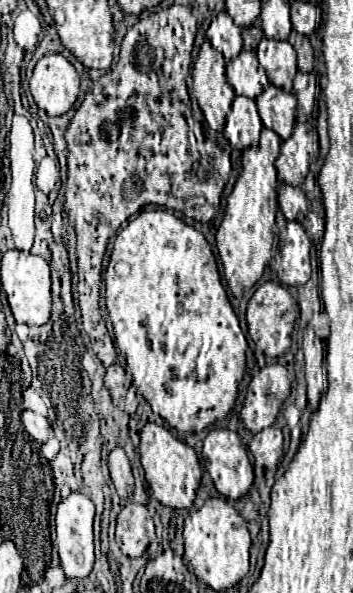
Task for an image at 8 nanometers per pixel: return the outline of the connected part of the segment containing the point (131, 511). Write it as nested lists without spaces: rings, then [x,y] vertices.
[[[135,502],[125,504],[117,516],[117,530],[115,530],[115,542],[121,548],[121,552],[129,558],[139,558],[145,554],[153,538],[155,538],[155,526],[147,508]]]

